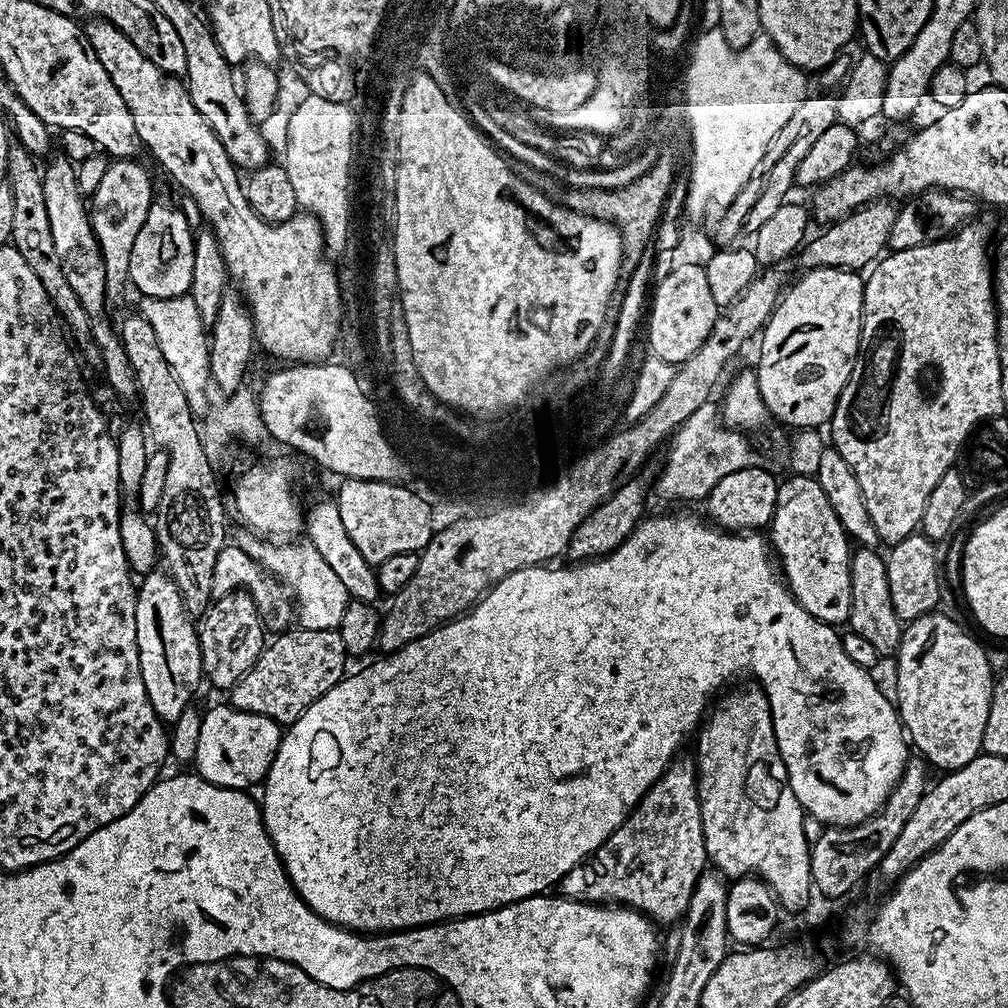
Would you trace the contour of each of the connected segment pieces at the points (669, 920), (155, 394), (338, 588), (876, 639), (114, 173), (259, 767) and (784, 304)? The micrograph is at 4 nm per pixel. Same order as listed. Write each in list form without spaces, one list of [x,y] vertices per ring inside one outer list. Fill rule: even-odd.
[[[691,755],[683,756],[673,759],[658,782],[654,782],[648,793],[636,803],[635,810],[622,826],[618,826],[618,830],[614,830],[614,834],[610,834],[610,838],[606,838],[591,856],[561,878],[558,888],[563,895],[570,900],[587,900],[589,904],[635,908],[660,926],[675,925],[683,917],[690,906],[690,894],[694,894],[694,886],[709,863],[702,834],[698,764]]]
[[[133,314],[118,324],[118,331],[122,346],[126,346],[126,358],[130,358],[134,370],[147,435],[157,449],[164,449],[169,454],[166,486],[154,520],[160,555],[163,563],[168,563],[166,571],[178,586],[186,610],[189,614],[203,614],[214,600],[214,562],[218,562],[218,554],[226,543],[224,504],[216,485],[217,469],[199,444],[194,410],[188,401],[191,400],[190,394],[182,390],[182,382],[178,382],[174,370],[170,370],[170,362],[166,362],[162,355],[156,328],[150,326],[144,316]]]
[[[240,530],[240,533],[234,536],[234,543],[242,550],[246,550],[246,554],[250,554],[250,558],[257,560],[271,576],[276,577],[288,589],[296,603],[294,616],[299,627],[306,630],[339,629],[342,614],[346,614],[346,606],[350,597],[346,586],[342,586],[342,581],[338,578],[338,574],[334,574],[334,570],[330,570],[330,566],[326,566],[326,561],[322,559],[322,554],[318,554],[318,550],[314,550],[312,544],[307,542],[301,542],[301,544],[296,544],[300,542],[273,542],[271,539],[261,538],[247,530]]]
[[[857,547],[850,556],[850,614],[847,627],[854,634],[862,634],[870,646],[874,646],[877,657],[895,657],[900,649],[902,622],[894,610],[894,602],[890,598],[890,578],[888,562],[874,548]]]
[[[116,158],[109,163],[106,174],[102,175],[98,188],[90,195],[90,215],[92,229],[96,235],[96,241],[100,243],[100,253],[104,259],[106,270],[106,294],[109,301],[116,302],[124,296],[124,291],[130,288],[130,273],[132,270],[132,251],[134,250],[134,238],[142,230],[142,222],[146,222],[146,214],[150,214],[154,203],[152,197],[152,176],[144,164],[139,164],[136,158]]]
[[[224,704],[203,713],[195,771],[203,780],[219,788],[252,790],[268,775],[274,754],[278,754],[282,726],[262,714],[250,714]]]
[[[813,268],[803,273],[804,277],[793,283],[780,297],[780,303],[773,310],[768,323],[764,325],[764,331],[759,337],[760,340],[760,361],[754,365],[754,371],[758,378],[758,390],[762,390],[762,402],[766,402],[769,417],[781,420],[789,424],[792,430],[803,430],[806,428],[823,429],[831,421],[834,410],[838,406],[838,398],[846,386],[846,382],[852,373],[852,367],[856,356],[860,352],[860,324],[864,320],[864,280],[861,273],[847,268]]]

